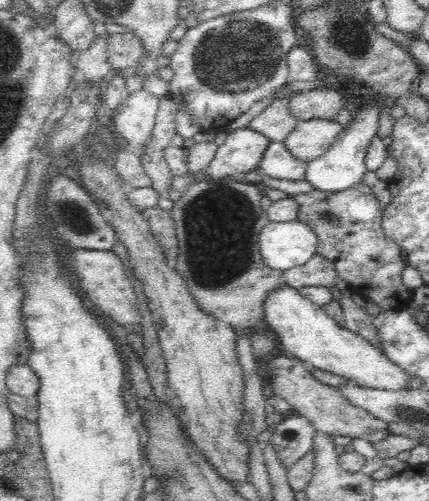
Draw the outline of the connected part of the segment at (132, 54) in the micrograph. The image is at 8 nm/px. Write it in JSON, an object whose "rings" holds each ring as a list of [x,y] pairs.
{"rings":[[[131,32],[108,35],[108,60],[116,72],[127,67],[134,67],[146,52],[141,39]]]}

